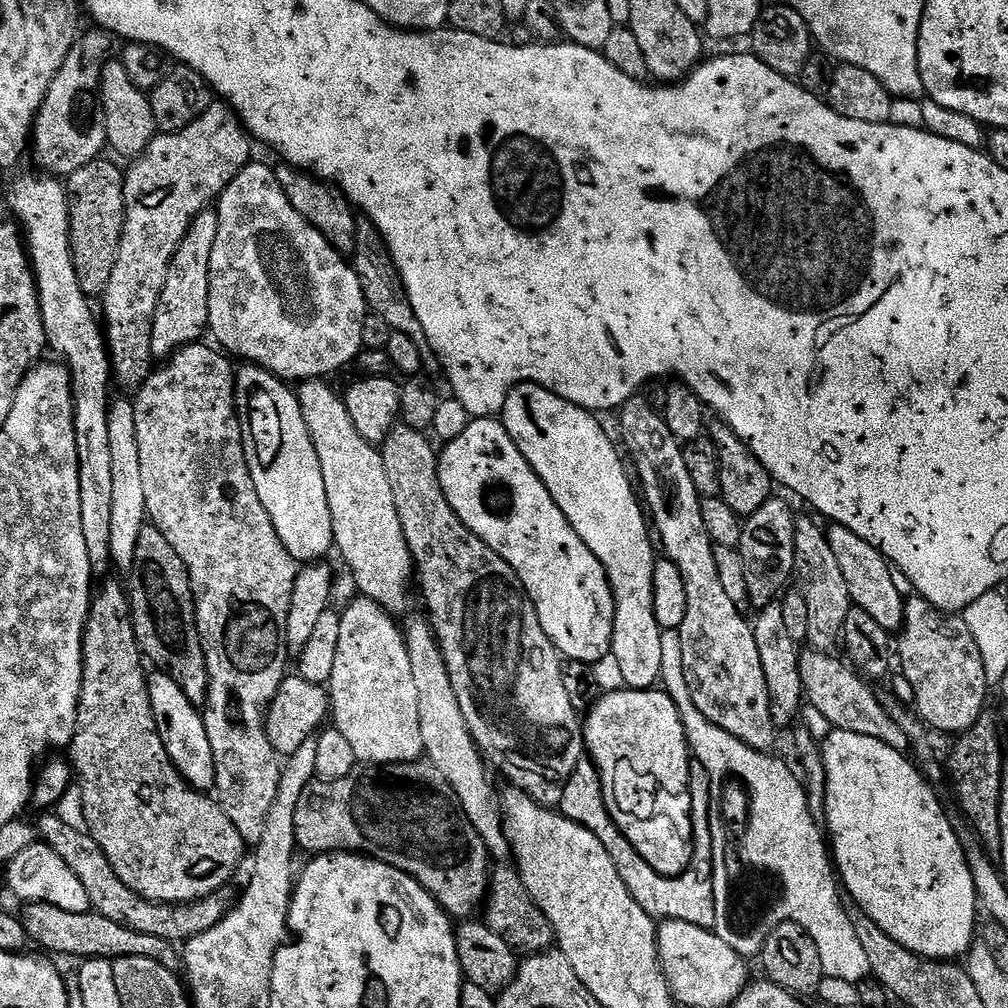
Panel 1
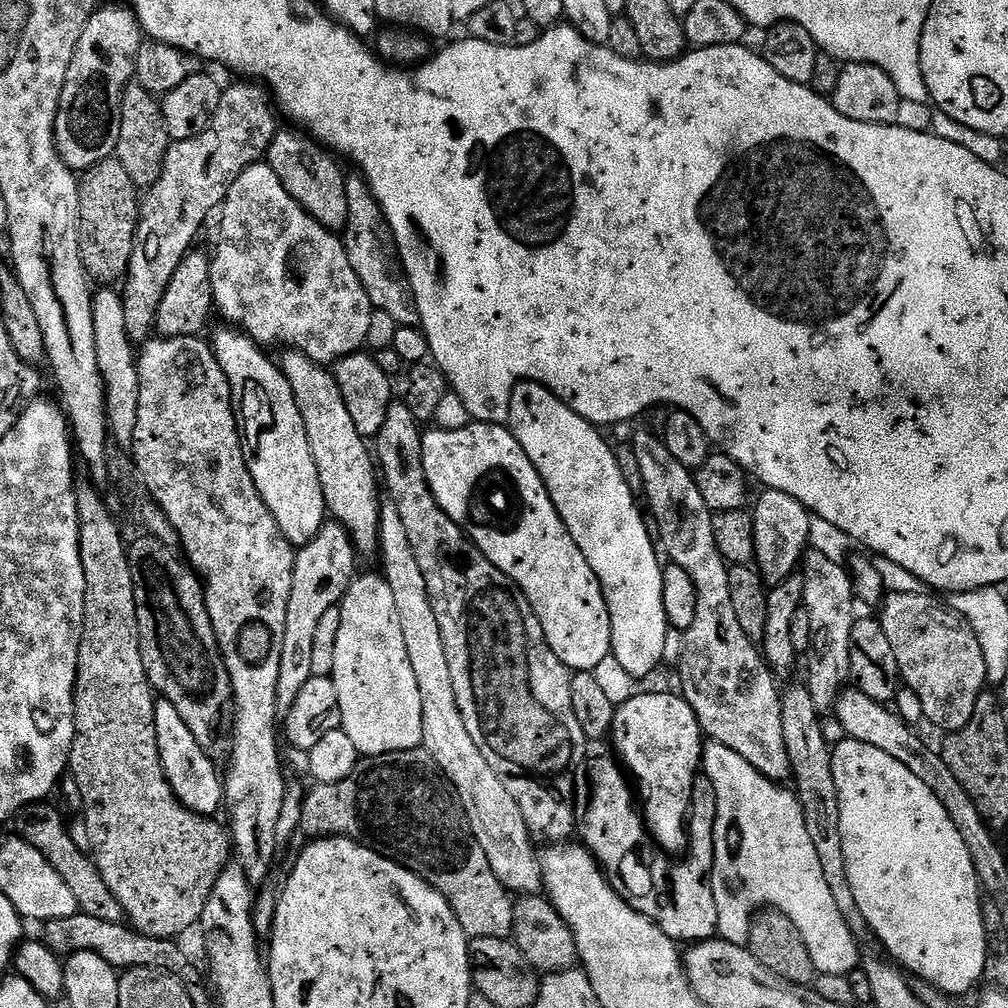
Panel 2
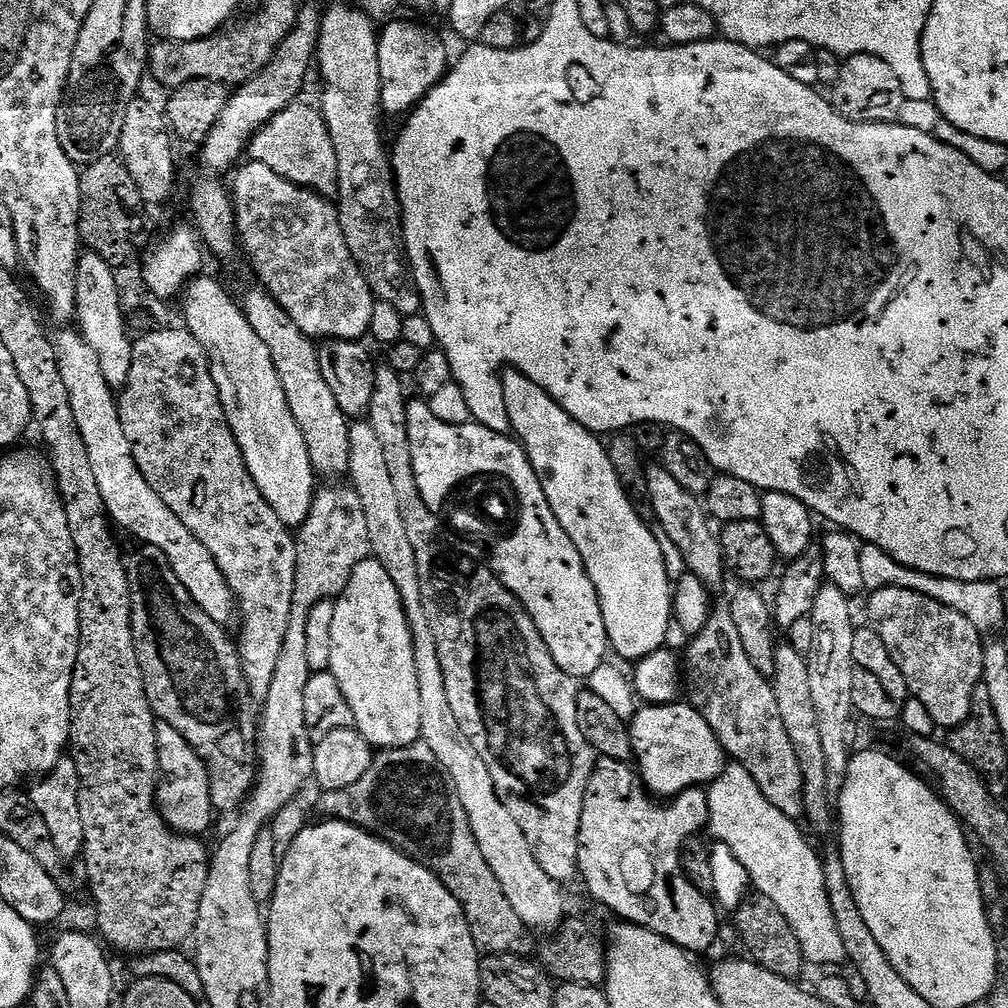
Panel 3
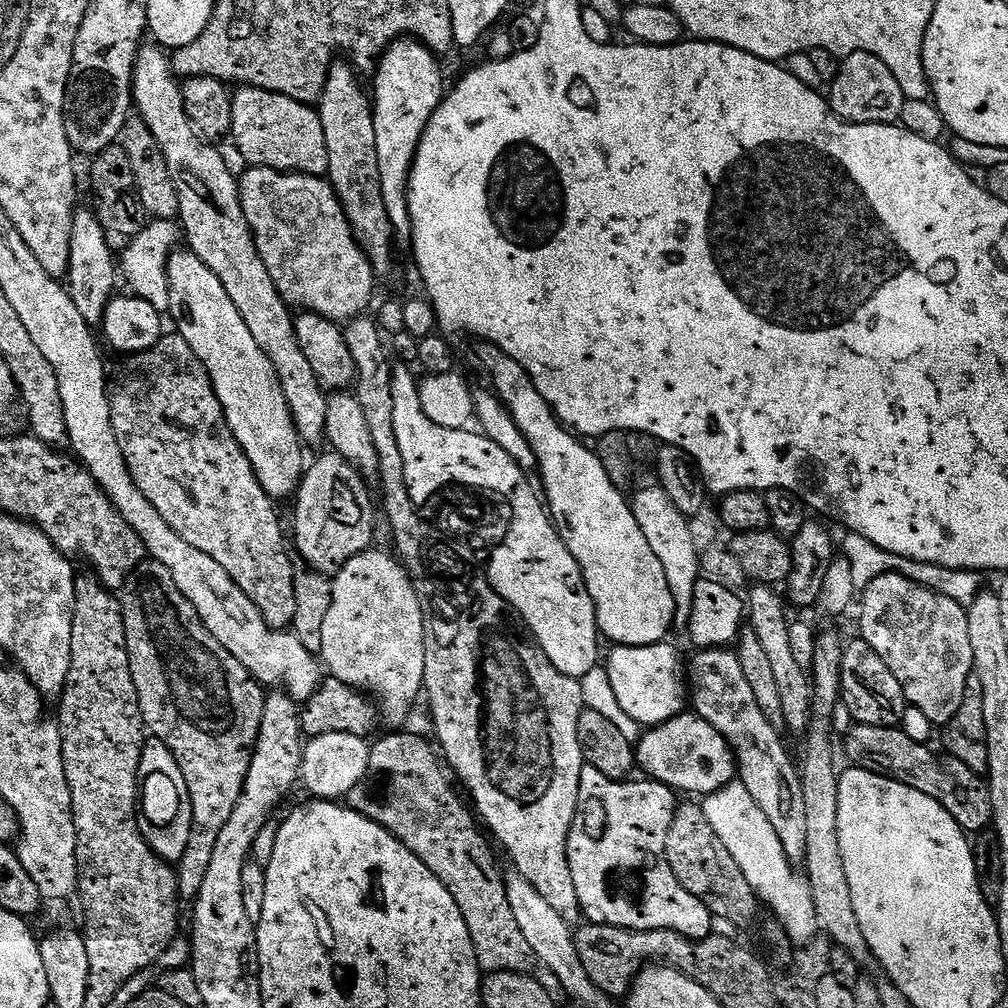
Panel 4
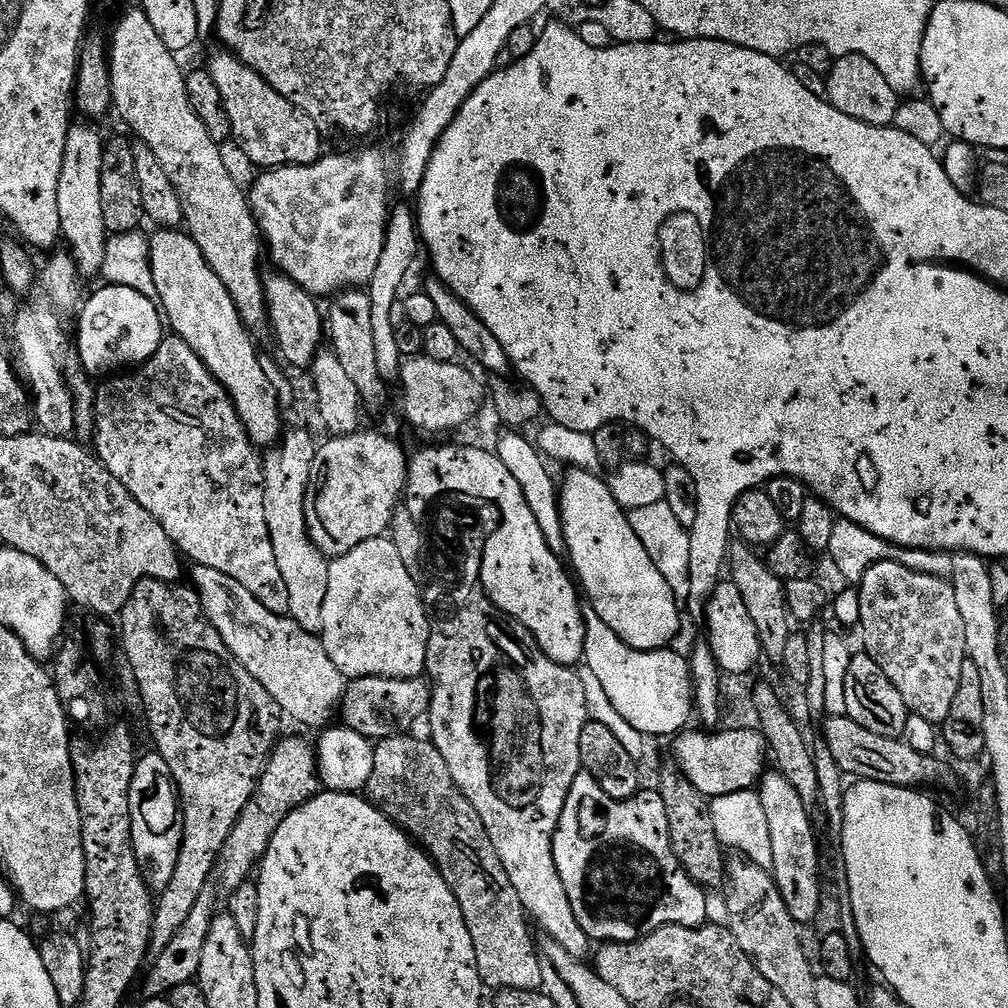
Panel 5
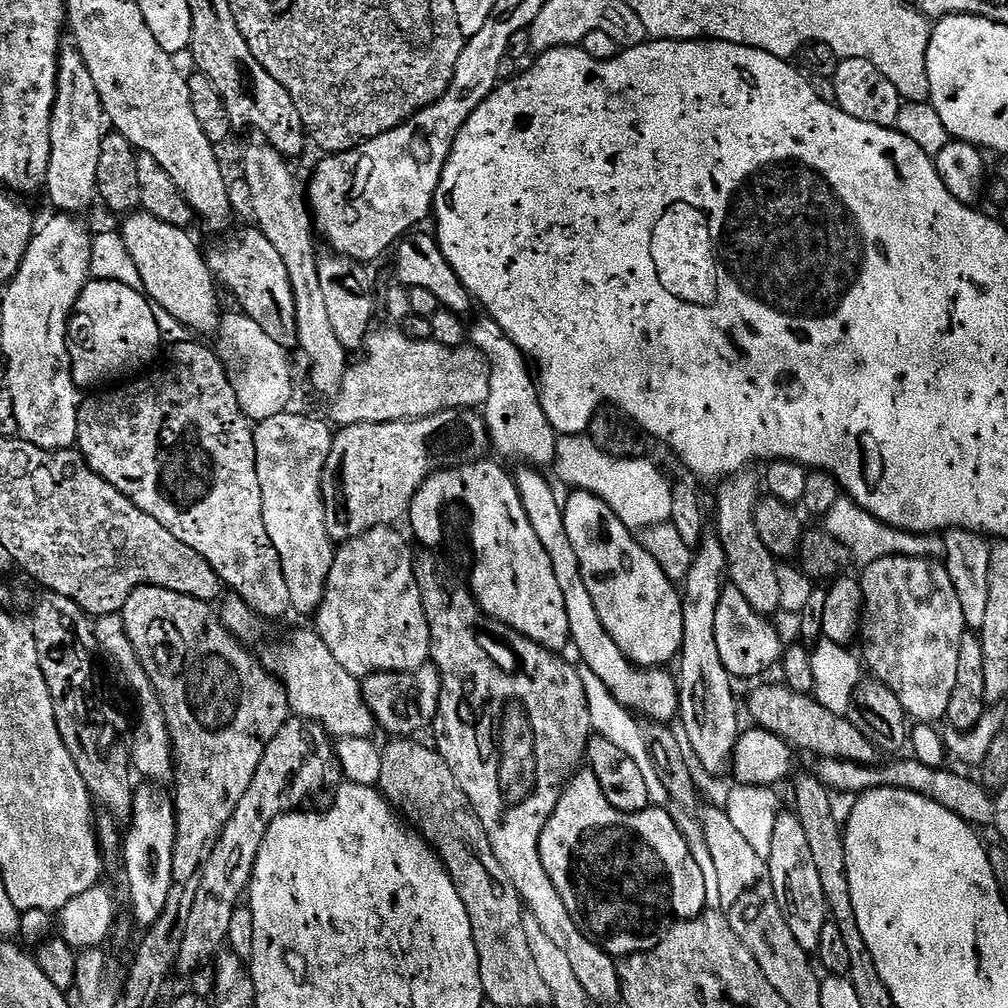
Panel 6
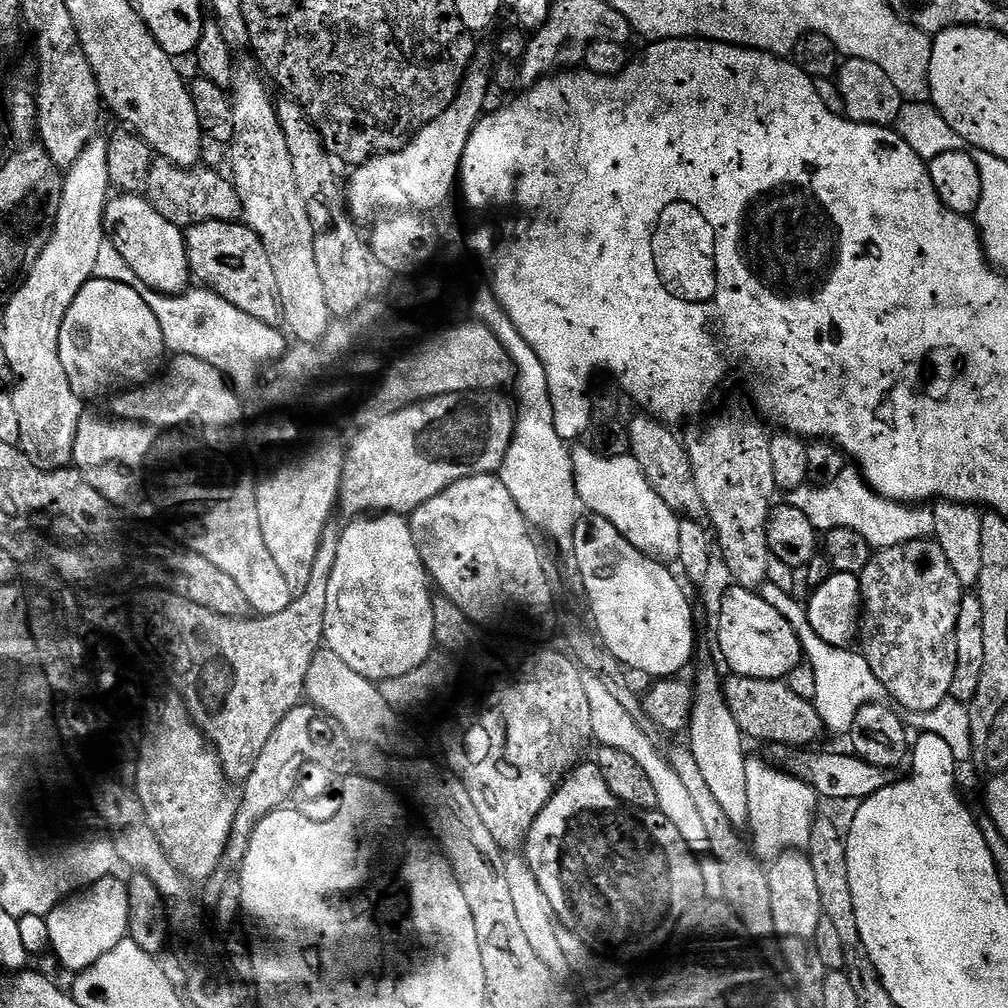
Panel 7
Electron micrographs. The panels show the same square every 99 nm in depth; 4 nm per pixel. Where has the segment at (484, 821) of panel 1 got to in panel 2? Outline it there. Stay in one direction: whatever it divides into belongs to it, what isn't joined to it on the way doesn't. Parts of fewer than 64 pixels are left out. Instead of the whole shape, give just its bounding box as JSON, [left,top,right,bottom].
[378,502,541,894]

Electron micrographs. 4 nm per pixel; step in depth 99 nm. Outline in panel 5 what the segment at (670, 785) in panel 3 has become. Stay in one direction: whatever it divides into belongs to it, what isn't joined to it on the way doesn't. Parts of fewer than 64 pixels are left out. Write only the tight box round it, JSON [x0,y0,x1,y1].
[673,729,768,800]

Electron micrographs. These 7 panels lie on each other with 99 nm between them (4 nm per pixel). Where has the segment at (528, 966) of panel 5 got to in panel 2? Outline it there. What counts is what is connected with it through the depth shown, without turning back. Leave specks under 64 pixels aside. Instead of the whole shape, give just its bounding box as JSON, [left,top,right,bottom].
[302,750,515,941]

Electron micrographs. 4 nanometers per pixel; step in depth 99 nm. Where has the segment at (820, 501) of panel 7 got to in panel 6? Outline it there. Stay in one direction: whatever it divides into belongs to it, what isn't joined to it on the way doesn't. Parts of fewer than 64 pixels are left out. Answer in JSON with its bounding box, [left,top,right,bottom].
[823,498,946,566]

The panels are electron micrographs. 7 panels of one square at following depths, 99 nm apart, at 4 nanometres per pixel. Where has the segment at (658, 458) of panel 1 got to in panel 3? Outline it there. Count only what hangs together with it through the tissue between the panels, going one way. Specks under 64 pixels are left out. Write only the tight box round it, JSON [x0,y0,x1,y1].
[647,466,804,821]

